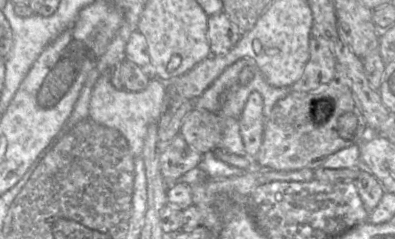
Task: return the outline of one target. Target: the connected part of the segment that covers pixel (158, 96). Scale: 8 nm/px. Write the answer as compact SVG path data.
M109 70L96 81L89 104L89 118L98 124L118 130L127 140L134 157L142 155L148 126L159 122L164 112L166 82L159 78L150 80L148 86L139 92L130 92L124 88L116 89L110 82Z

